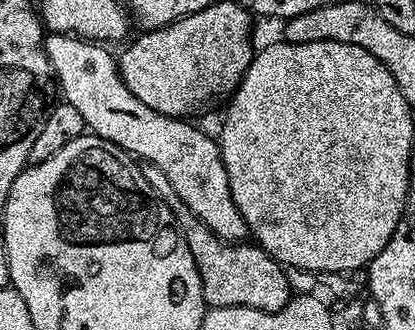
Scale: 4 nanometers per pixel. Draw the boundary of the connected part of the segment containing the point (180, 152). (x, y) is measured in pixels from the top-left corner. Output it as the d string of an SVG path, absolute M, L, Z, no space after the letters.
M51 34L44 39L43 48L55 71L62 99L81 113L84 125L94 135L113 142L140 161L157 166L169 178L173 190L177 190L177 198L189 206L210 232L232 242L248 239L247 223L231 197L229 174L225 174L225 162L214 135L206 136L190 124L190 119L149 110L141 98L127 89L119 76L116 57L110 56L102 43L70 34Z

